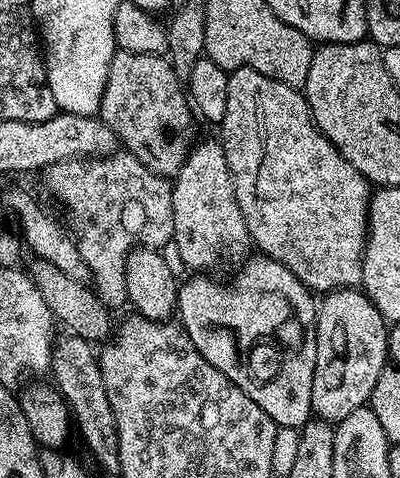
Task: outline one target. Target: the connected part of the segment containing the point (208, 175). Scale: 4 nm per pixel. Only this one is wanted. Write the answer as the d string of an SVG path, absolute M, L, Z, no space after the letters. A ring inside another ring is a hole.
M199 140L173 177L172 219L173 248L178 248L179 259L190 271L206 275L214 271L210 269L233 270L241 266L251 252L250 232L244 223L240 203L236 203L234 180L221 140Z

